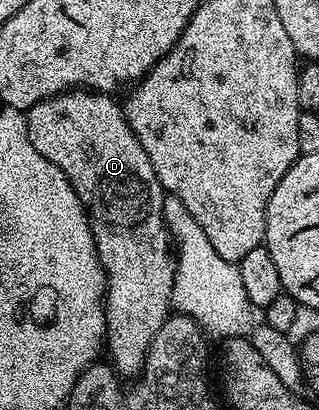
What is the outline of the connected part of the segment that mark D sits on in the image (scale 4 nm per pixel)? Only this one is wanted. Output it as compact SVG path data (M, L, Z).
M73 89L68 93L62 93L52 99L44 99L39 101L34 107L30 107L25 120L27 121L27 133L31 137L31 145L35 145L35 149L39 149L39 153L43 153L43 157L47 157L47 161L51 161L55 165L59 165L59 169L67 177L67 181L71 181L71 185L75 189L75 193L79 197L79 201L85 206L85 212L89 215L89 224L93 227L93 240L95 241L95 249L97 256L101 262L101 268L105 271L105 342L108 358L111 360L111 366L118 376L136 377L141 374L142 367L145 366L145 358L149 352L151 341L155 341L155 333L159 333L159 329L163 329L165 320L171 314L171 304L173 302L173 272L175 270L175 259L171 254L171 236L169 229L165 225L165 197L166 190L162 187L159 177L155 177L155 169L151 169L151 159L147 157L147 153L143 149L143 145L139 145L139 141L135 137L135 133L131 129L129 123L125 119L125 113L120 102L112 103L110 96L105 93L94 93L84 89Z

